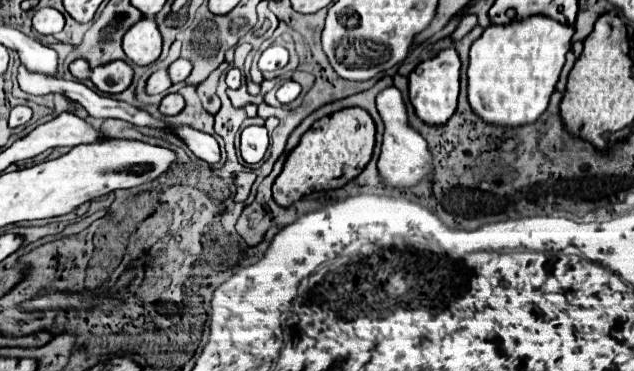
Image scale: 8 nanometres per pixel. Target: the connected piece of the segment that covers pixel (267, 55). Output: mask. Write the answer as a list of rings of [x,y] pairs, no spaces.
[[[271,45],[261,53],[259,59],[259,69],[261,71],[277,71],[283,69],[289,63],[289,53],[281,45]]]

